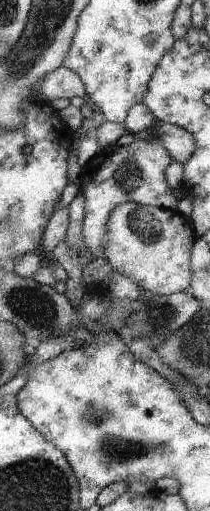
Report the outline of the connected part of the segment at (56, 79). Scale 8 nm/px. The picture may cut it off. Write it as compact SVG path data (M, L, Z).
M59 67L50 72L40 84L39 99L51 102L55 98L73 98L81 96L85 98L86 90L83 81L76 75L76 72L67 67Z

